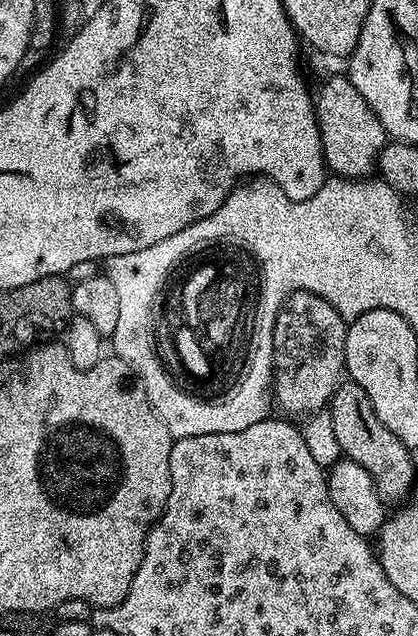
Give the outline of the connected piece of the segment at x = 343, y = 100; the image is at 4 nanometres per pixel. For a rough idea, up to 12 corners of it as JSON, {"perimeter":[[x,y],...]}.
{"perimeter":[[348,76],[315,93],[330,174],[365,179],[387,144]]}

